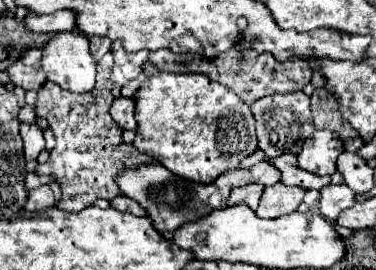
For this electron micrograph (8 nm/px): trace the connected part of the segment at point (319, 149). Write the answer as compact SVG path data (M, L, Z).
M315 130L305 142L303 150L297 156L297 164L303 170L309 170L317 176L333 174L335 170L335 160L343 152L343 142L335 132L329 130Z

